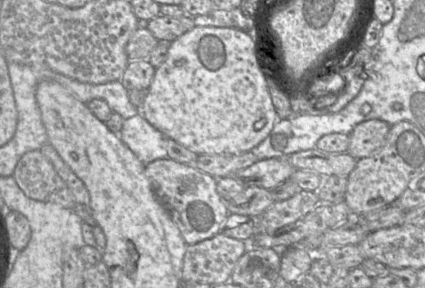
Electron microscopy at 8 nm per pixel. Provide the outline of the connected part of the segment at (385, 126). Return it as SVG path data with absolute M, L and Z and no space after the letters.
M378 119L358 124L349 134L347 153L357 160L373 155L384 145L390 127L388 123Z

